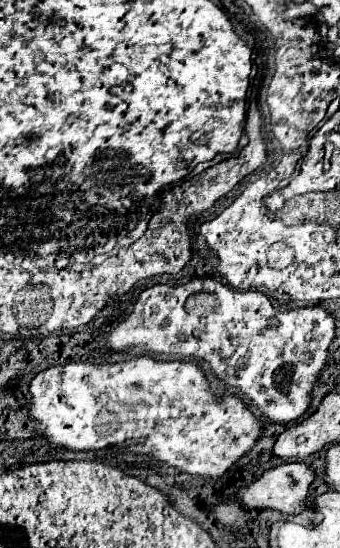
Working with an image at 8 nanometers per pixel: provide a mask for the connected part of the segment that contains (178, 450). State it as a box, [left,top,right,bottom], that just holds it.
[29,356,263,478]

